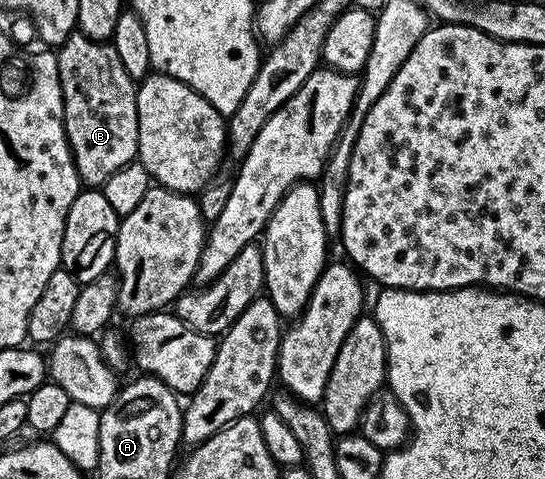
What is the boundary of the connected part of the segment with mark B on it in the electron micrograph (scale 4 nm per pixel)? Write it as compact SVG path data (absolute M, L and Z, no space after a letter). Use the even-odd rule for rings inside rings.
M76 30L58 52L57 87L63 95L63 129L67 135L67 145L71 147L71 160L84 185L101 186L139 155L139 119L135 97L137 84L129 78L129 74L125 74L125 66L121 66L121 58L117 58L115 45L110 42L91 40Z

